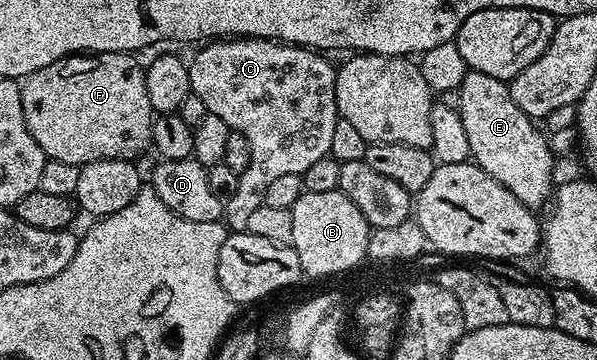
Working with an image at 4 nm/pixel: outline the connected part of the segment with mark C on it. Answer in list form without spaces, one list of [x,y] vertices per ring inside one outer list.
[[[219,38],[214,42],[207,42],[202,45],[203,48],[195,57],[190,57],[187,69],[189,70],[189,82],[191,83],[192,93],[201,98],[201,102],[205,102],[208,113],[210,115],[221,118],[221,122],[225,122],[225,126],[229,126],[231,131],[237,134],[245,134],[245,142],[249,142],[249,150],[251,151],[251,161],[245,171],[239,173],[239,181],[237,182],[237,194],[233,194],[233,198],[229,198],[225,202],[225,224],[231,232],[246,232],[247,223],[253,214],[253,210],[257,210],[257,206],[264,204],[265,190],[269,190],[269,186],[277,178],[282,178],[284,174],[297,174],[302,176],[305,170],[309,170],[309,166],[313,166],[313,162],[321,162],[321,158],[329,155],[329,141],[333,139],[333,126],[337,126],[340,120],[339,107],[337,106],[337,98],[335,97],[335,73],[336,65],[330,64],[326,60],[324,53],[319,50],[312,50],[294,44],[285,44],[274,40],[261,40],[258,38]]]

